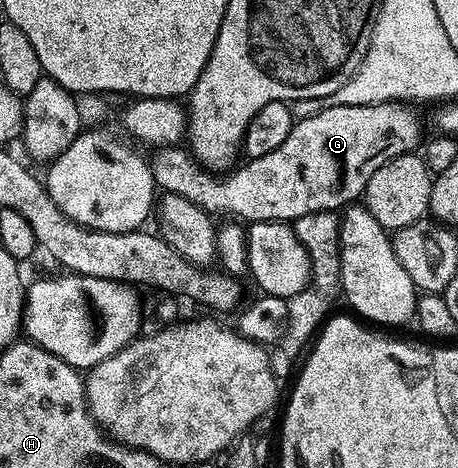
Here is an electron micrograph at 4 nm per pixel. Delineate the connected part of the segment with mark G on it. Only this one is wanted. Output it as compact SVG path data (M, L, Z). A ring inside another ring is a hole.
M394 102L371 106L331 106L327 110L319 110L319 114L311 114L296 121L291 134L287 134L287 138L283 138L275 150L246 159L242 168L234 167L228 174L214 174L202 168L188 147L161 146L151 156L153 182L161 192L179 194L195 202L195 206L205 212L218 217L234 216L237 222L292 222L303 218L303 214L341 210L364 197L367 182L371 182L371 174L375 174L383 162L413 152L416 144L418 147L422 143L421 120L409 108L412 107L408 103Z

